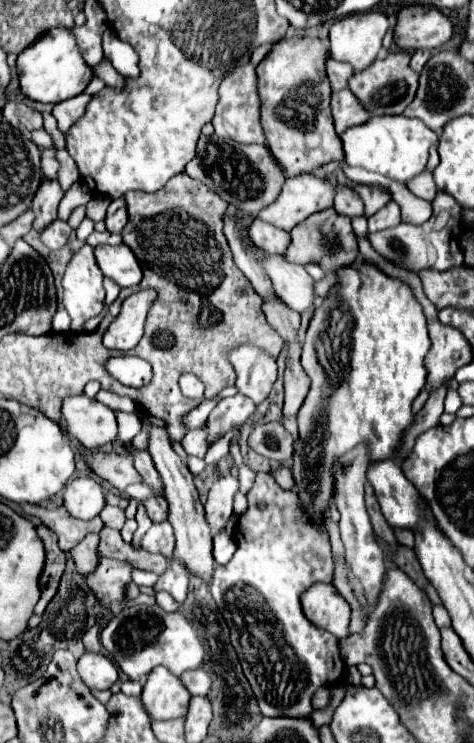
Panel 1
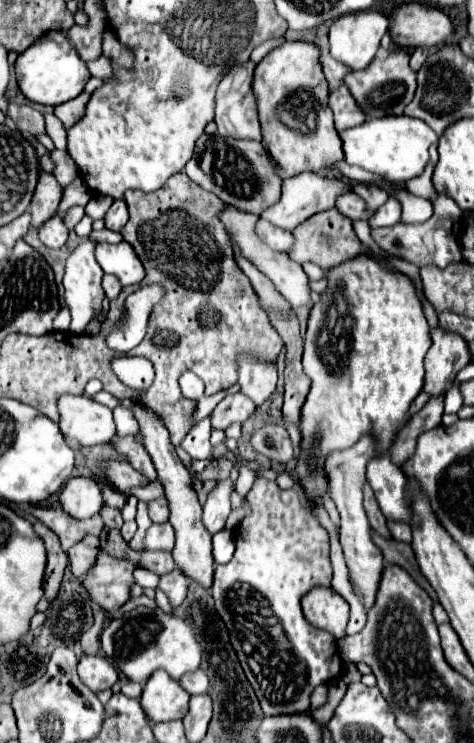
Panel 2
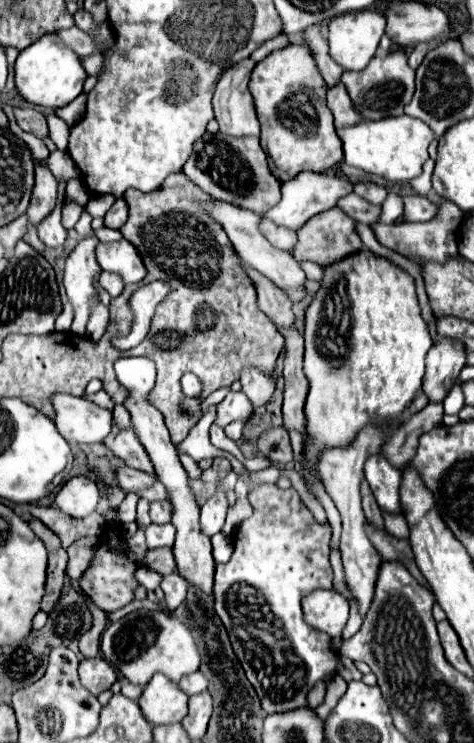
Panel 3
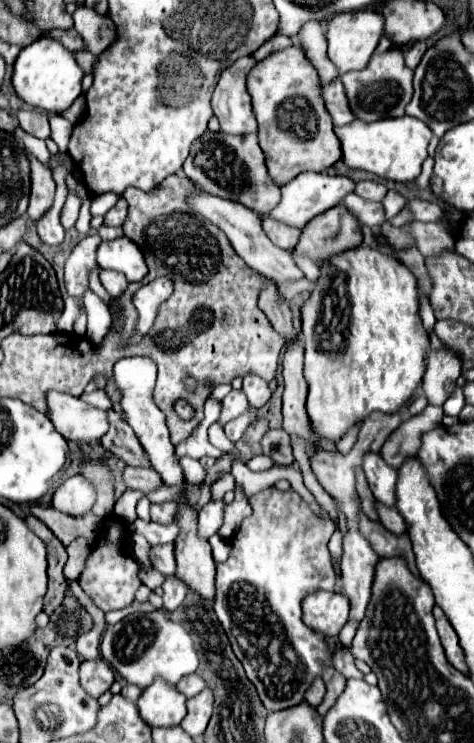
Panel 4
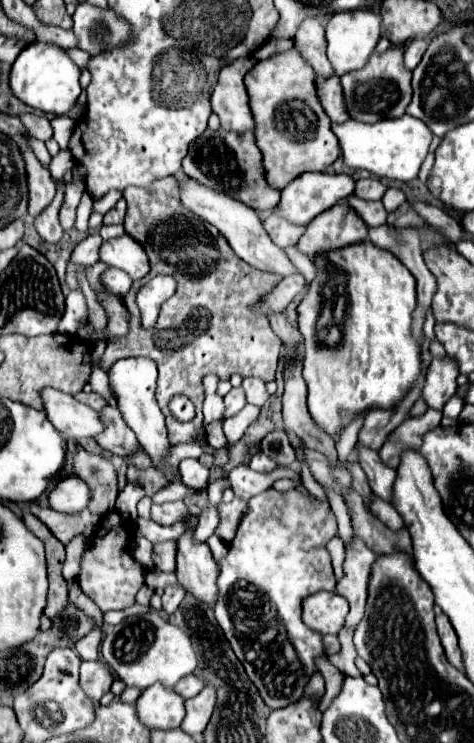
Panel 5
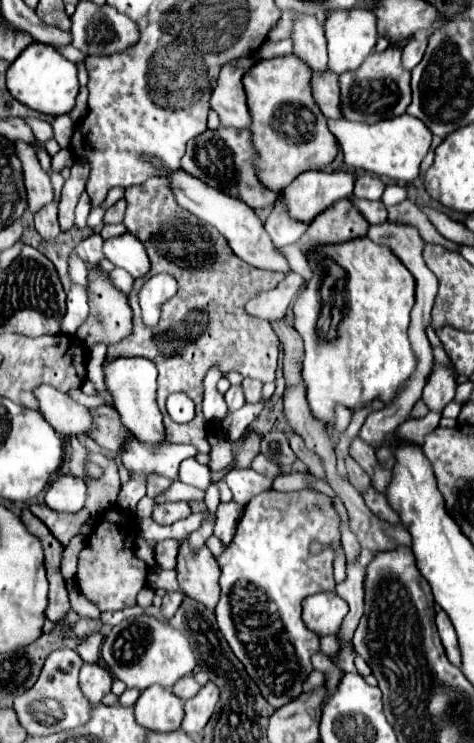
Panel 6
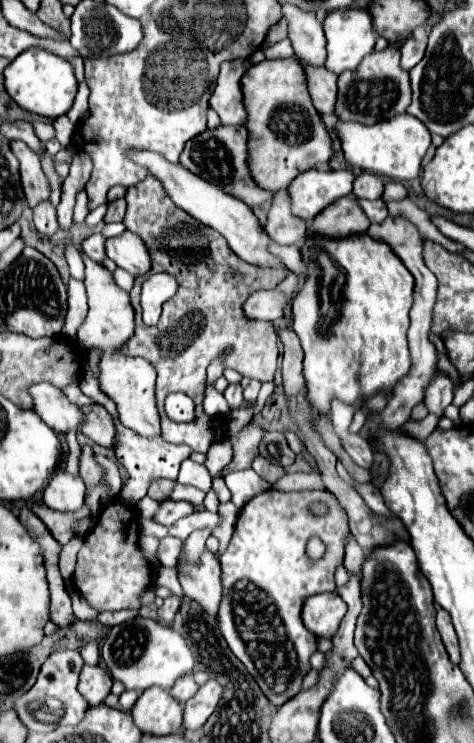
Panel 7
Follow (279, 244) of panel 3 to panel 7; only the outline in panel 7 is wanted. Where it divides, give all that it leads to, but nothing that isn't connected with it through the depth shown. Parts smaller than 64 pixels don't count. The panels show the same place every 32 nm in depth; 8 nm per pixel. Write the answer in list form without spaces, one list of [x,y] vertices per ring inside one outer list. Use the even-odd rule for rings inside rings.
[[[278,190],[272,198],[272,208],[268,212],[266,232],[276,244],[296,244],[306,234],[306,222],[292,214],[288,190]]]

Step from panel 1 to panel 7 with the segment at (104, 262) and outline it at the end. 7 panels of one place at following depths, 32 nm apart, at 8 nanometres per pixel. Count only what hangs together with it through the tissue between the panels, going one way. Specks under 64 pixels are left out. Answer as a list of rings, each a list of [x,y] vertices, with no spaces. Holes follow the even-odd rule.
[[[128,230],[106,240],[106,256],[132,276],[142,276],[150,270],[150,254],[146,252],[146,244],[140,236]]]

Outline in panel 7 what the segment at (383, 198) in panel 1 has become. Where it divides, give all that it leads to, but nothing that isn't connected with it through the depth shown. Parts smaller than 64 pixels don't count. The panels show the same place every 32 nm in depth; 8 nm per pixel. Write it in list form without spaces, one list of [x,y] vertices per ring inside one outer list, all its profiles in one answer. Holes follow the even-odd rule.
[[[362,172],[360,176],[356,176],[354,180],[354,188],[352,194],[356,198],[368,198],[368,200],[376,200],[380,198],[384,192],[384,182],[372,174],[372,172]]]

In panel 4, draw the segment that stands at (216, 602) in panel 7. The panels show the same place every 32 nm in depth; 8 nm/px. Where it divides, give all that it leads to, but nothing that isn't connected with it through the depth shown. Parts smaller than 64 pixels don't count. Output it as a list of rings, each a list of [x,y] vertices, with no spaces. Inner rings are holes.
[[[186,498],[178,500],[182,504],[176,524],[180,526],[180,536],[176,538],[176,578],[188,584],[190,590],[206,600],[214,600],[216,586],[216,564],[208,540],[196,536],[196,510],[190,508]]]

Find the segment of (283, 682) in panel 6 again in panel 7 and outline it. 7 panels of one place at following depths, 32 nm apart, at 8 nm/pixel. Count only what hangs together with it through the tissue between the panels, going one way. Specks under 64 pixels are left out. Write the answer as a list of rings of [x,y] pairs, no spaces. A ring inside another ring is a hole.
[[[270,488],[244,504],[232,540],[220,556],[224,598],[218,622],[222,636],[276,706],[282,706],[302,690],[302,678],[310,670],[308,660],[316,652],[316,636],[302,624],[300,608],[304,598],[336,590],[334,572],[344,562],[348,534],[346,510],[332,492],[280,492]],[[316,500],[324,500],[330,508],[322,518],[308,512],[310,502]],[[310,536],[318,536],[326,544],[326,554],[316,562],[306,556]]]

